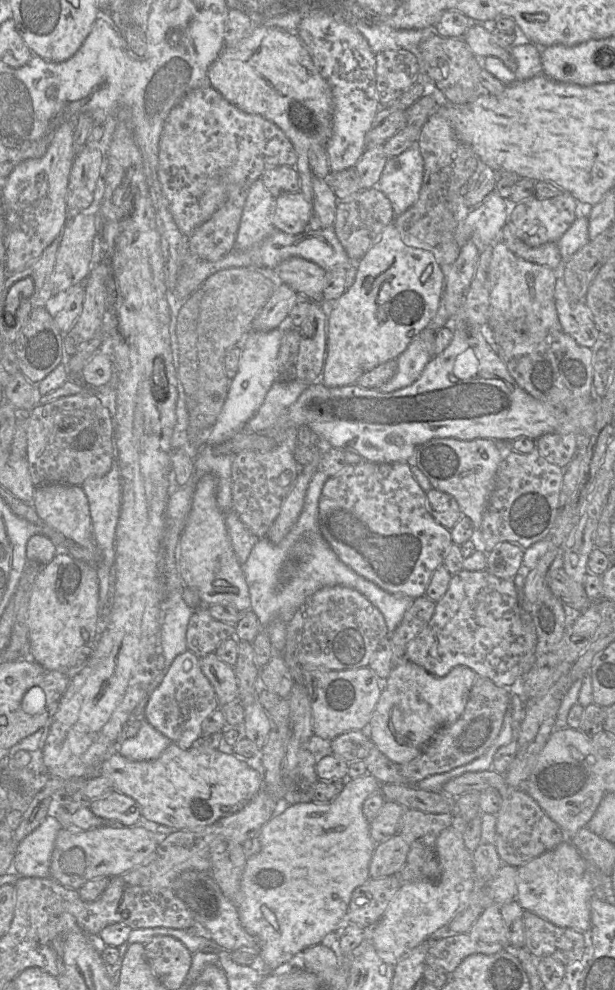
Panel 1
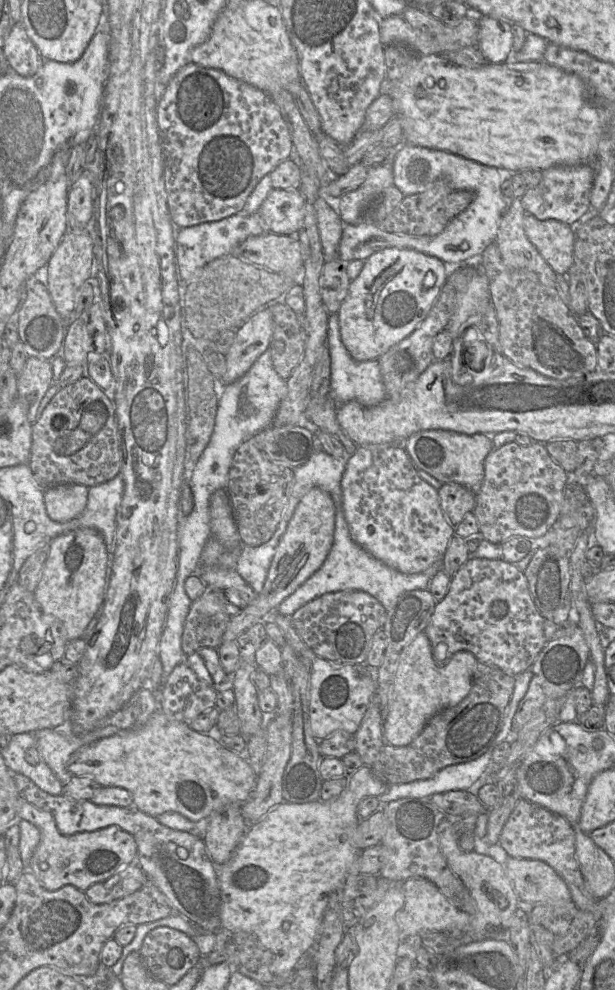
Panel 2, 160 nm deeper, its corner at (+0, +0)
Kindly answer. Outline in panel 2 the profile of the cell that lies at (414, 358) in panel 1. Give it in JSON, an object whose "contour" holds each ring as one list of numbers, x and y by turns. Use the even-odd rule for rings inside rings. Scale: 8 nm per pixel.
{"contour":[[337,314,329,315,326,345,330,356,330,396,338,405,356,401,362,406,372,407,387,398,378,360,358,362,350,356,341,340]]}

